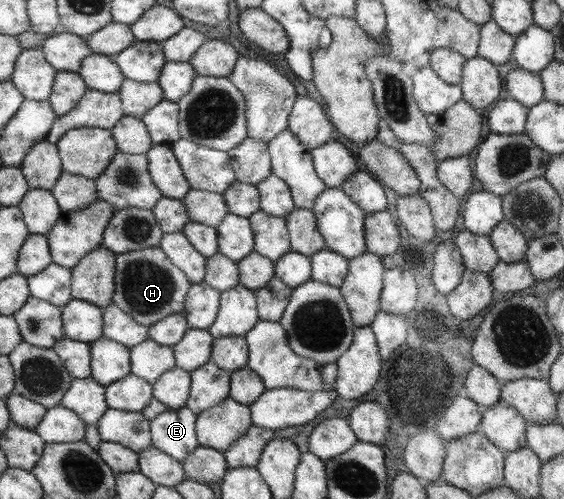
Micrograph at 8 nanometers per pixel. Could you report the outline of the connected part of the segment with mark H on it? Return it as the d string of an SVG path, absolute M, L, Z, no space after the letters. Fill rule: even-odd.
M162 247L117 254L117 290L113 302L144 326L150 327L170 315L184 312L192 286L189 276L170 260Z

